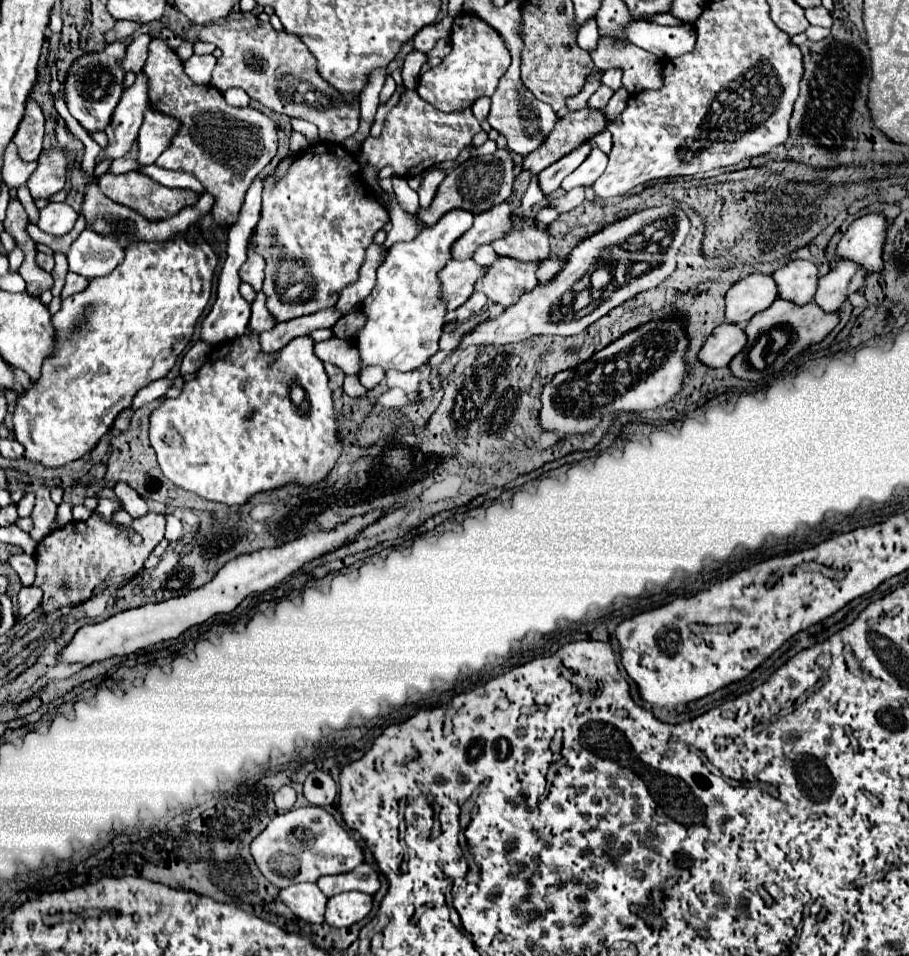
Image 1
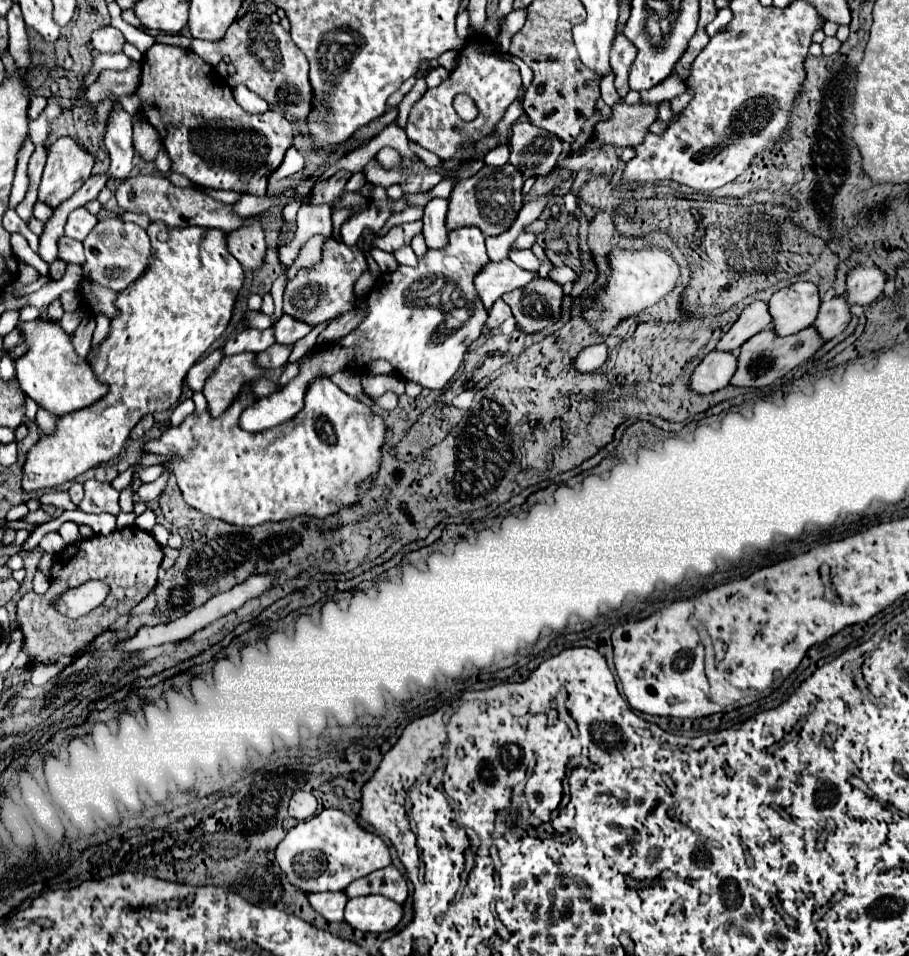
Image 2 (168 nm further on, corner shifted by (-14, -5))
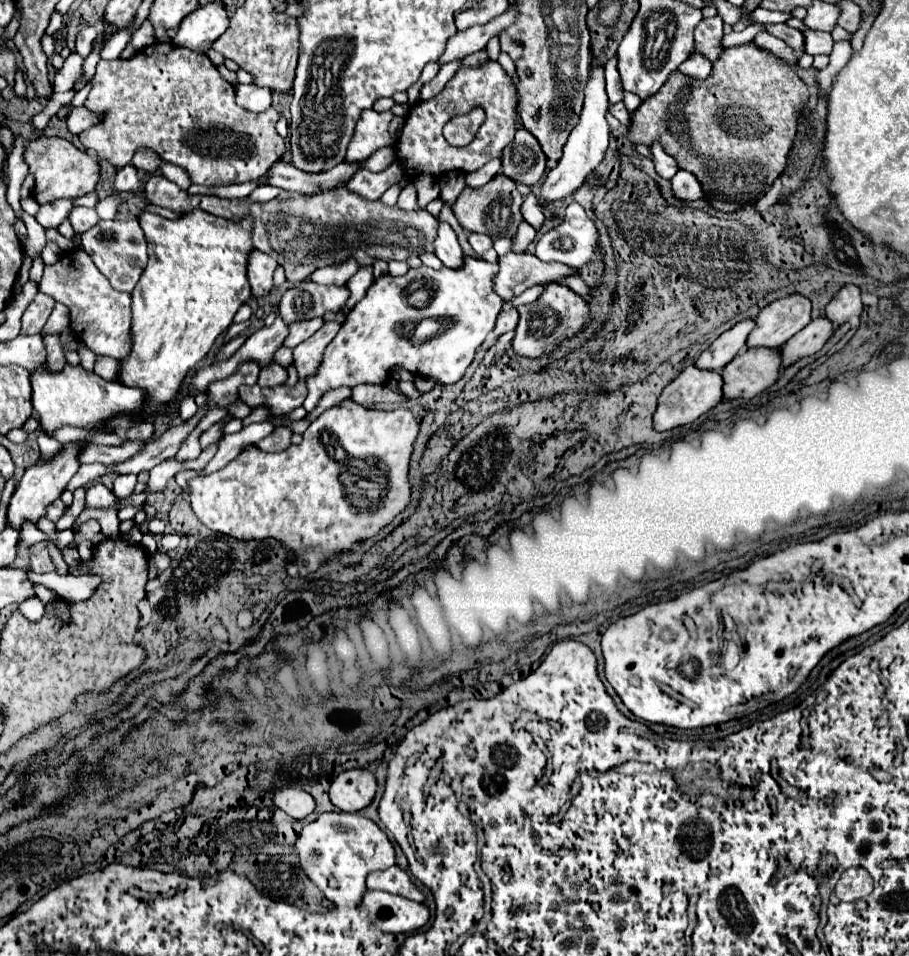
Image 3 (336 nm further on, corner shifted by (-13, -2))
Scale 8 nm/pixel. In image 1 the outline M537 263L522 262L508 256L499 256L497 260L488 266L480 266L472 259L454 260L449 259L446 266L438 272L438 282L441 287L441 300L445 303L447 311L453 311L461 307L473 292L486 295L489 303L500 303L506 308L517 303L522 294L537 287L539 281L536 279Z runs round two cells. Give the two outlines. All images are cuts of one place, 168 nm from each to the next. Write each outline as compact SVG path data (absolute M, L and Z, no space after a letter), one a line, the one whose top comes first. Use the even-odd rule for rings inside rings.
M499 256L491 265L485 266L485 274L474 283L474 290L486 295L489 303L500 303L506 308L537 287L537 267L537 263Z
M449 259L446 266L438 272L441 287L441 300L447 311L461 307L475 292L474 283L485 274L485 266L477 265L472 259Z

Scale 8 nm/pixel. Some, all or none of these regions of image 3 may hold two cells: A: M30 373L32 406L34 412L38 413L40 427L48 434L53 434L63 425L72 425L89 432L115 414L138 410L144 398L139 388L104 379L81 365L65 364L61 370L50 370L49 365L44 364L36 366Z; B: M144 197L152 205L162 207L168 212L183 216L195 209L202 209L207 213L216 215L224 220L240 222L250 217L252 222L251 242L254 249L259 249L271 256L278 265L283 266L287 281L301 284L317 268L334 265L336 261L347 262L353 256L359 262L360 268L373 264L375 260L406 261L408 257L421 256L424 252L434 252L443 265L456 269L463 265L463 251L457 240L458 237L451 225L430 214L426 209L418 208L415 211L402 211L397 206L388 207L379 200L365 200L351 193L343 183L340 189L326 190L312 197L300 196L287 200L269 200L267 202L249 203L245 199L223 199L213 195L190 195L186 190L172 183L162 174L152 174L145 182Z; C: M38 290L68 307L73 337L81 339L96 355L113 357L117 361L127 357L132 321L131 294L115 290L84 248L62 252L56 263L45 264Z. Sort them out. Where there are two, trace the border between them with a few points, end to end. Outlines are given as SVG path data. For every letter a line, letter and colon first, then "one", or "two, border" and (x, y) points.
A: one
B: two, border (438, 219), (435, 224), (434, 236), (431, 239), (431, 247), (434, 251)
C: one

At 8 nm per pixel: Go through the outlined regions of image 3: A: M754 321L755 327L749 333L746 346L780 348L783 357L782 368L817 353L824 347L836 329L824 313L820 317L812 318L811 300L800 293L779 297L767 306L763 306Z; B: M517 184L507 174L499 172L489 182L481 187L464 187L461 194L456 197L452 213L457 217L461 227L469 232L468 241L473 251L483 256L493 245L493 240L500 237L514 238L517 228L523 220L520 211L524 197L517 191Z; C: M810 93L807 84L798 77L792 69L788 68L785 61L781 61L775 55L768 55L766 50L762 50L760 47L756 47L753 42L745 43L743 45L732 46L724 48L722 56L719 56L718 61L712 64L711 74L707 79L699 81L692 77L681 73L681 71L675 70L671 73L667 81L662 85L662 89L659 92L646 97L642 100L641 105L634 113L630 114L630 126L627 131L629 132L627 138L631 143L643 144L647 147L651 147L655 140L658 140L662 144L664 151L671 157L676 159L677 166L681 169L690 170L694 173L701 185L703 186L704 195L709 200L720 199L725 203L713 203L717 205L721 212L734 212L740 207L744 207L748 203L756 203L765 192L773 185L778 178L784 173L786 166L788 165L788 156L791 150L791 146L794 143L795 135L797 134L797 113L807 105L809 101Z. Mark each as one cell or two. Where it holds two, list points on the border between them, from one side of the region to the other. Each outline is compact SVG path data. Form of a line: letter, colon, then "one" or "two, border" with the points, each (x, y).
A: two, border (812, 318), (785, 344), (779, 347)
B: two, border (469, 232), (484, 233), (492, 240)
C: one

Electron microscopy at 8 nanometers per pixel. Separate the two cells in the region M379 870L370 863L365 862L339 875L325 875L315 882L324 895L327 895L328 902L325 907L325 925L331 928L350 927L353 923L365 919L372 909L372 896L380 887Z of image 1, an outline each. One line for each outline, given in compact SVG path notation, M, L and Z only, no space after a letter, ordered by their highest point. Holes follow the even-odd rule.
M365 862L339 875L325 875L315 882L318 888L327 898L334 897L338 893L358 891L373 896L380 887L379 870L370 863Z
M358 891L344 892L328 898L325 925L331 928L350 927L365 919L372 909L372 896Z

